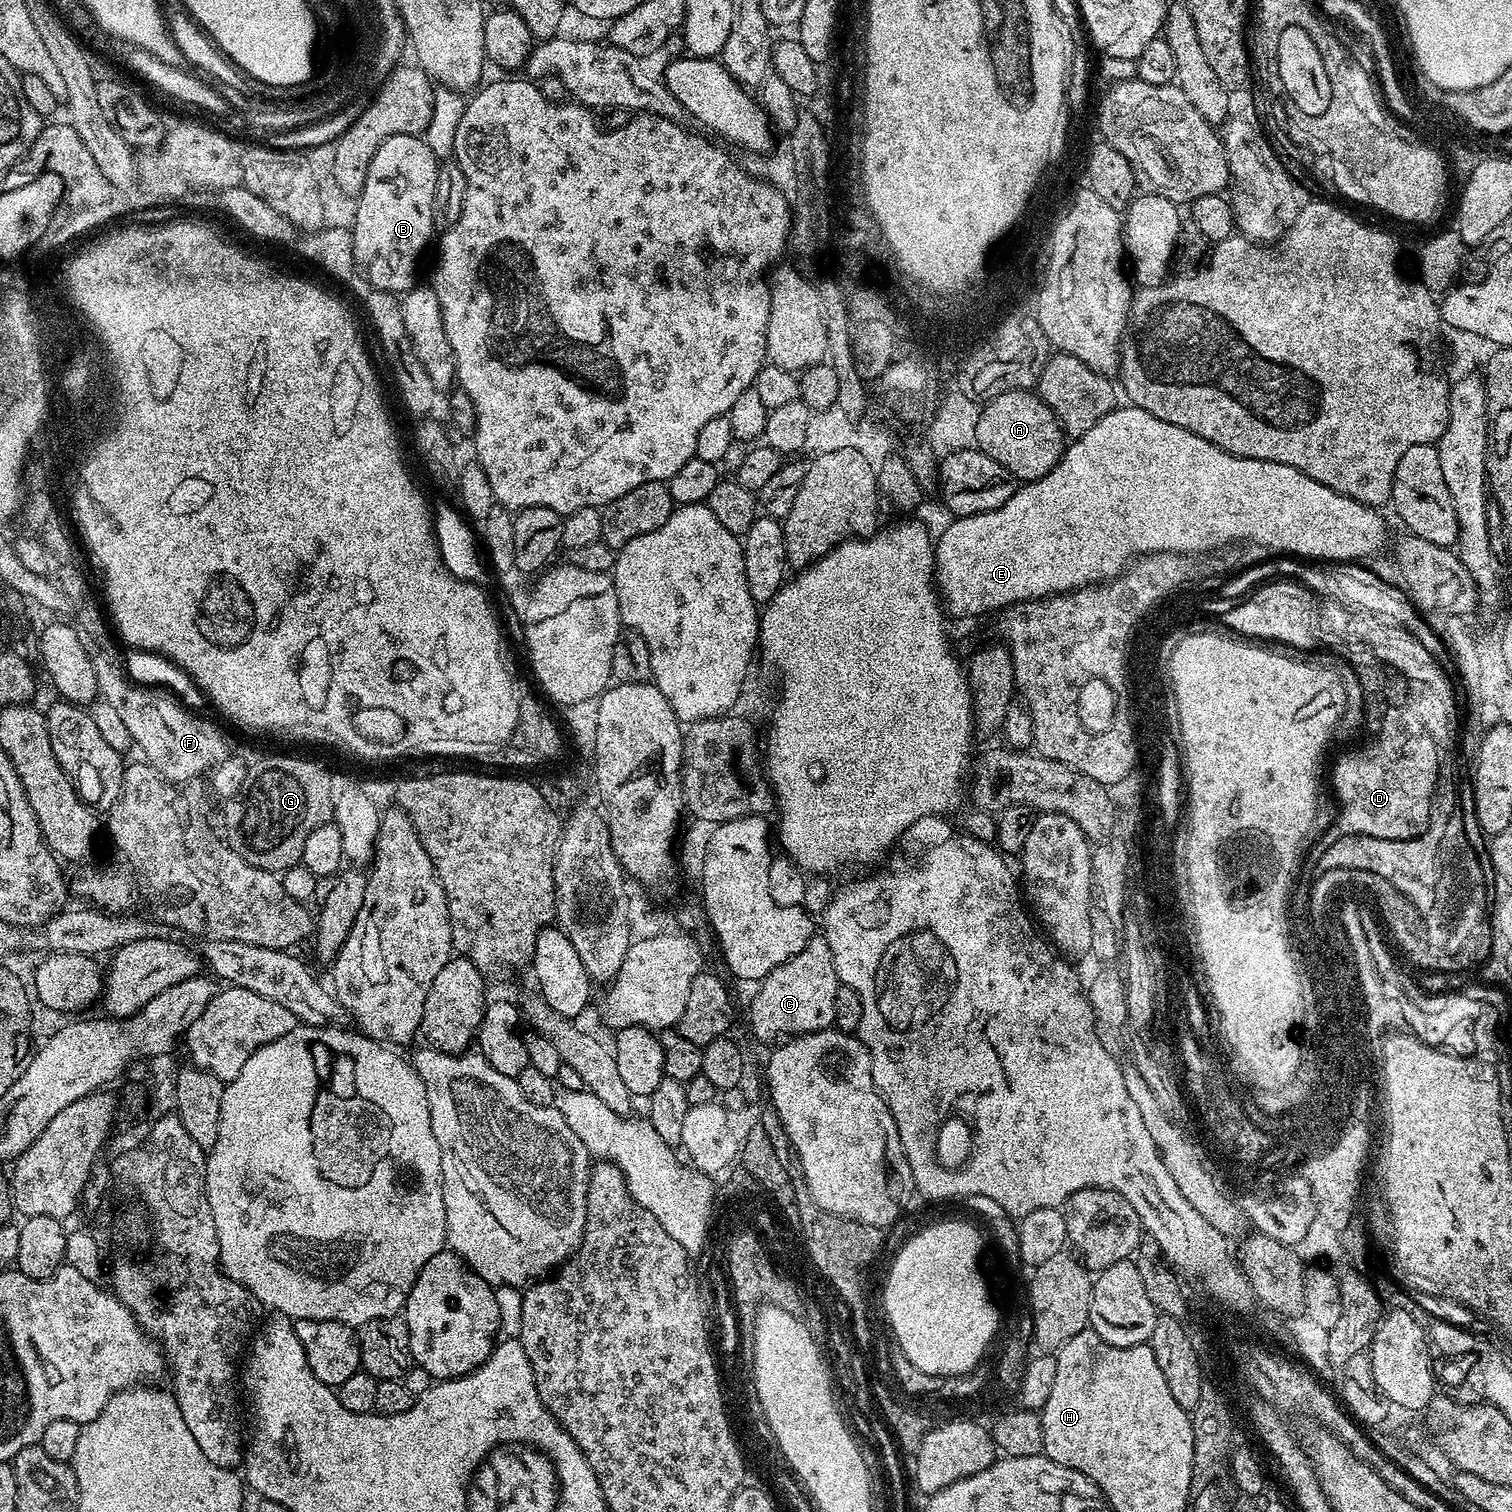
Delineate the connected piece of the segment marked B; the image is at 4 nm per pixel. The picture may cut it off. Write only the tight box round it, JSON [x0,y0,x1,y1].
[350,136,438,294]

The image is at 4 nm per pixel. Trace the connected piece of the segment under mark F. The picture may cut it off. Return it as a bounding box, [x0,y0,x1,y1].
[84,640,228,784]

